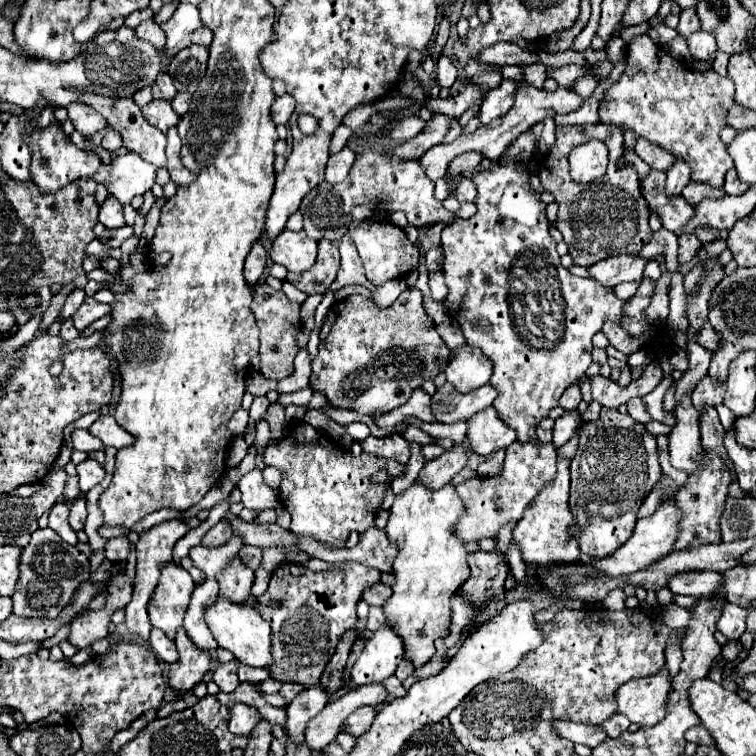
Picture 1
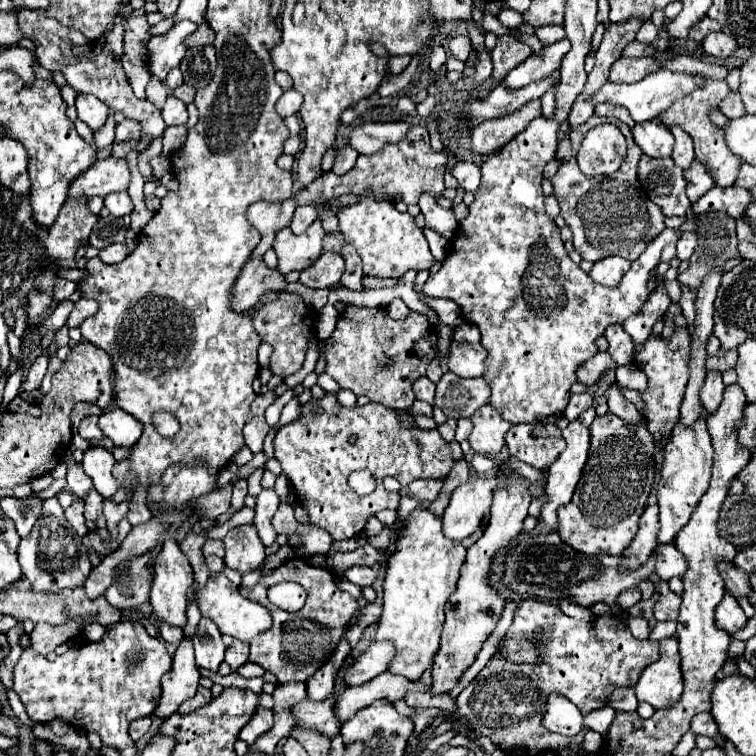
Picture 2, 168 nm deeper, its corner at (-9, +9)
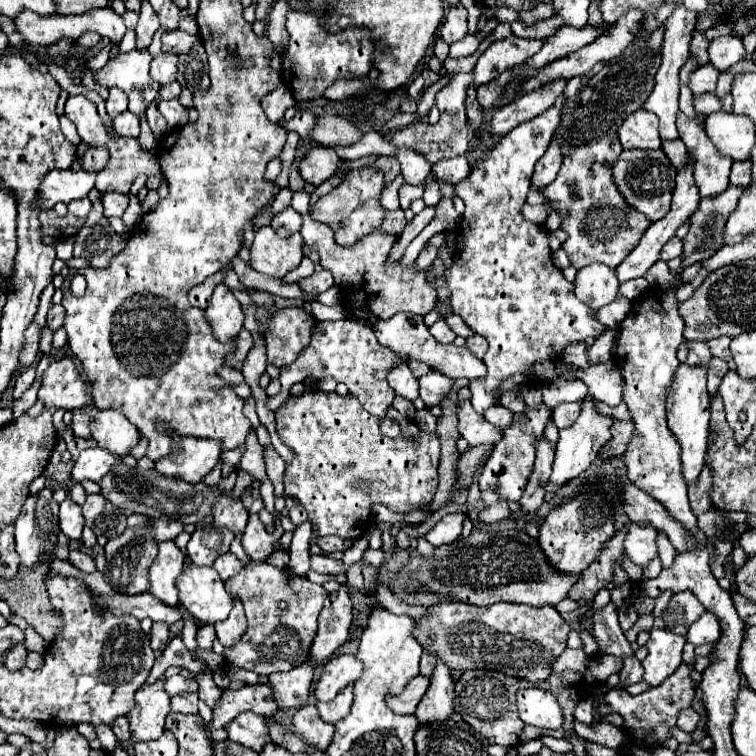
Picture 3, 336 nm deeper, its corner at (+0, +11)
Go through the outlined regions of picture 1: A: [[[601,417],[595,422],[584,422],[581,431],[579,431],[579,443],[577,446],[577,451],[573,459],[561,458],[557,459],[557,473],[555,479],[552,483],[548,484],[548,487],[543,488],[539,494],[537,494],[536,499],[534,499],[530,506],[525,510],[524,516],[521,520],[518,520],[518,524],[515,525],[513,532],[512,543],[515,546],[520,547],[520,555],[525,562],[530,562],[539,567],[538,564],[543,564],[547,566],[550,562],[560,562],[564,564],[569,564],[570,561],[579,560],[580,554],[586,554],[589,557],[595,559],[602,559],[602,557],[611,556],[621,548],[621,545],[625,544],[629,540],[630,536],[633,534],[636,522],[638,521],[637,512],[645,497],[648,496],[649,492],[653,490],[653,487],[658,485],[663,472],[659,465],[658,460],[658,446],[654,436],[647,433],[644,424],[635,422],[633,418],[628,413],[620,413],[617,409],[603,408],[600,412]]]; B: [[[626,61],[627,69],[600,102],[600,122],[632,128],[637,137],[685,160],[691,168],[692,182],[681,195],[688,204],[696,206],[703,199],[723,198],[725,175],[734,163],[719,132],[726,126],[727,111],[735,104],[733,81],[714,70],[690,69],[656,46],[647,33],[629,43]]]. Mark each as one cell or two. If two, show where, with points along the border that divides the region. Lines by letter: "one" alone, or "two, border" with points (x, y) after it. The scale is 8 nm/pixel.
A: two, border (571, 459), (568, 505), (581, 532), (576, 540), (581, 552)
B: two, border (692, 181), (703, 181), (712, 187), (721, 189)

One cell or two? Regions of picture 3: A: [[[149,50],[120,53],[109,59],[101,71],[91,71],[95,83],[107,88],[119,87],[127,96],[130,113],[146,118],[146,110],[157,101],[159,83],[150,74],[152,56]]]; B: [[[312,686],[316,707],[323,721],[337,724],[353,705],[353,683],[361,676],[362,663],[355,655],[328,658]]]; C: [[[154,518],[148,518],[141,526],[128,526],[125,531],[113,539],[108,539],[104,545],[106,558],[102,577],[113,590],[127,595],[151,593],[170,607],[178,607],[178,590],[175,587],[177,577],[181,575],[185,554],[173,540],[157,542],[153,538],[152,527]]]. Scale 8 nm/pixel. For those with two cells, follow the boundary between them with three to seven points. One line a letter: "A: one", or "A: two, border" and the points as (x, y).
A: one
B: two, border (351, 686), (347, 684), (328, 701), (317, 702)
C: two, border (158, 542), (156, 556), (148, 569), (148, 591)

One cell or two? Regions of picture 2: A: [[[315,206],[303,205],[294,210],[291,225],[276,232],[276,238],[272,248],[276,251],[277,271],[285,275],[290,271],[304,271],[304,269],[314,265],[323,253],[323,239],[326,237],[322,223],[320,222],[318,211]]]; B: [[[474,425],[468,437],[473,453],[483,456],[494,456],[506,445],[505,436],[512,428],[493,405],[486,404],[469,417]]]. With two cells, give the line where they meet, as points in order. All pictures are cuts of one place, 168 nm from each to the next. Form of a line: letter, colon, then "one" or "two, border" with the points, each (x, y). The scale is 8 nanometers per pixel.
A: two, border (318, 219), (304, 232), (299, 234), (294, 233), (289, 227)
B: one

